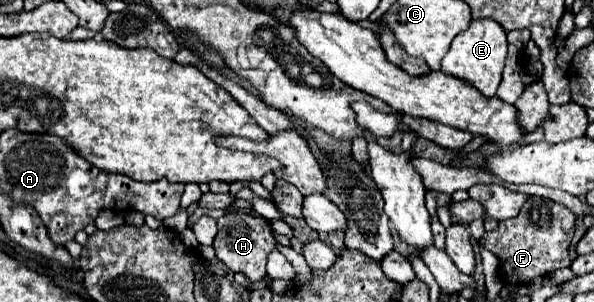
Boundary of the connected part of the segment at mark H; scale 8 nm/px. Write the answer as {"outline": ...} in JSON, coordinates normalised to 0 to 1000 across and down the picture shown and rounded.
{"outline":[[[391,699],[367,725],[367,778],[360,791],[364,851],[394,904],[411,904],[424,937],[441,930],[448,911],[451,844],[468,818],[461,758],[448,719],[428,719],[411,699]]]}

